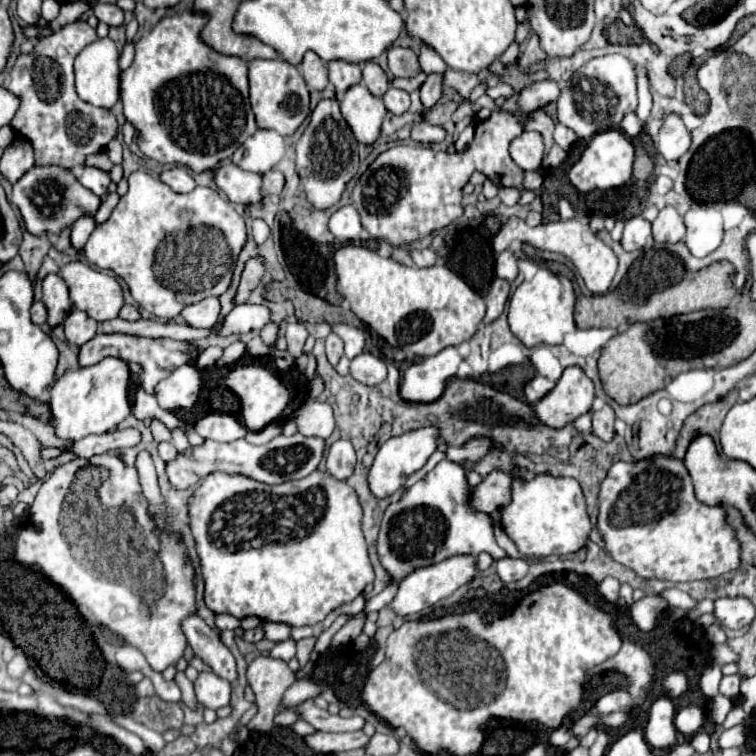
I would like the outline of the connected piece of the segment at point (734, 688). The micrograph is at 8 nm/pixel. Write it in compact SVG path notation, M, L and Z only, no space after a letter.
M731 675L731 677L723 677L723 683L719 687L719 693L729 697L729 699L737 699L739 695L739 683L741 683L741 677L739 675Z

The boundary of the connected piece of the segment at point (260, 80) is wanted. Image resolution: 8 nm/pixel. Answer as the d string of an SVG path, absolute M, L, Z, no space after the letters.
M253 59L249 61L251 107L261 129L273 129L279 135L293 135L309 115L309 91L299 69L285 59Z

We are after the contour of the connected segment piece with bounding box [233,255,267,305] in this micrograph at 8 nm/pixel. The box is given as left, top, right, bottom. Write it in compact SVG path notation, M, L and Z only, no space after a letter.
M255 255L255 257L247 259L247 263L243 267L243 273L241 273L237 293L235 293L235 299L233 299L235 305L241 305L241 303L249 301L251 293L259 287L265 271L267 271L267 267L265 267L265 259L261 255Z

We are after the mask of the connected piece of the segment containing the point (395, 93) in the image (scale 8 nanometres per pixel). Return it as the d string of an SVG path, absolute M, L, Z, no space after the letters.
M389 87L383 95L383 101L385 101L385 107L395 115L401 115L409 109L409 93L403 91L403 89Z

